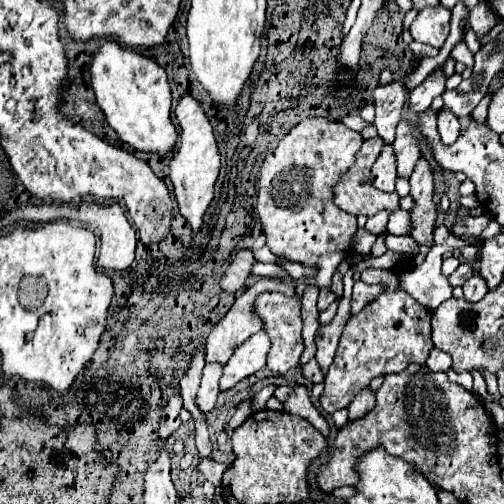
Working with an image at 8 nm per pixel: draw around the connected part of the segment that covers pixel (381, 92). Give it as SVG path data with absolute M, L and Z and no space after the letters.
M392 82L378 86L372 92L372 102L376 106L376 128L384 144L392 144L396 124L402 120L402 110L408 100L408 90L404 82Z

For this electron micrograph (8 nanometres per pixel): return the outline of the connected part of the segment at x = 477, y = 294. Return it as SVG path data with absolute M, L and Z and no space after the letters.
M472 276L464 282L462 286L464 290L464 300L468 302L476 302L476 300L482 300L486 296L486 290L484 290L484 280L480 280L480 276Z

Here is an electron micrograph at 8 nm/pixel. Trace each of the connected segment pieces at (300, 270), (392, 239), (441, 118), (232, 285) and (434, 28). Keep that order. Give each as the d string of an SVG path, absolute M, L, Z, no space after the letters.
M278 258L276 264L278 264L282 270L286 270L286 272L290 274L292 280L300 280L300 278L304 278L304 276L312 276L312 274L316 274L316 268L302 266L302 264L292 262L292 260L288 260L288 258Z
M386 232L386 246L399 253L412 251L418 243L411 236L395 236Z
M446 106L438 112L438 132L444 144L454 144L454 140L460 136L460 122Z
M240 250L232 258L232 262L228 264L224 276L220 278L220 288L224 292L238 292L238 290L242 290L246 286L246 280L248 280L252 264L254 264L252 252L250 250Z
M444 6L424 8L410 26L414 40L440 48L450 32L450 10Z

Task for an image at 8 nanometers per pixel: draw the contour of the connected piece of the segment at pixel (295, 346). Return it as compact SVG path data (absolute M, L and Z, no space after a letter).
M296 284L296 298L290 298L290 296L284 296L284 294L278 294L278 292L264 292L264 294L258 294L254 304L252 304L252 310L254 314L262 320L262 330L268 334L270 338L270 352L268 352L268 368L276 374L284 374L288 372L290 368L294 368L300 360L300 354L304 350L304 344L302 344L302 318L300 318L300 296L304 292L306 284Z

